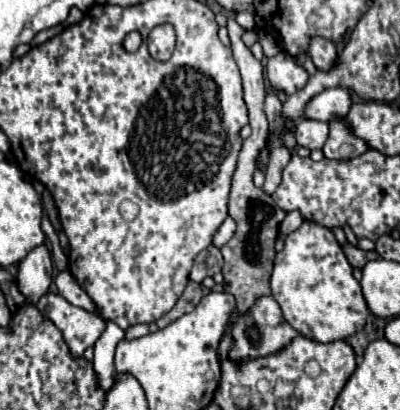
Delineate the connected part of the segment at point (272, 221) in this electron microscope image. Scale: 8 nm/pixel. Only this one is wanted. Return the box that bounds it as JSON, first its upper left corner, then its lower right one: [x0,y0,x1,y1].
[222,16,286,316]

